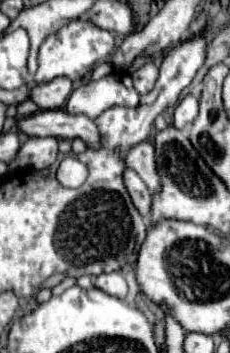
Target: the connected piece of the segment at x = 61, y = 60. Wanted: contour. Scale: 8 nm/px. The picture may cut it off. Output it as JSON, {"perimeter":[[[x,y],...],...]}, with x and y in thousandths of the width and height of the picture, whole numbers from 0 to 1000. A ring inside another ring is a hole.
{"perimeter":[[[326,54],[300,71],[283,71],[274,82],[257,82],[248,93],[213,99],[178,122],[178,133],[170,133],[170,195],[143,212],[143,224],[161,235],[204,235],[239,218],[300,218],[309,229],[370,224],[396,212],[404,190],[422,178],[474,167],[491,144],[500,144],[500,105],[483,88],[430,82],[422,71],[404,71],[378,54]]]}

